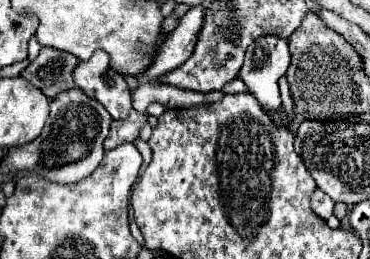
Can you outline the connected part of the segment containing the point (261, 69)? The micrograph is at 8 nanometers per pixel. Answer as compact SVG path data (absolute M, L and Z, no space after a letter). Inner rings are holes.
M274 34L260 36L248 46L240 78L264 108L274 110L282 104L278 80L286 74L288 66L288 40Z

